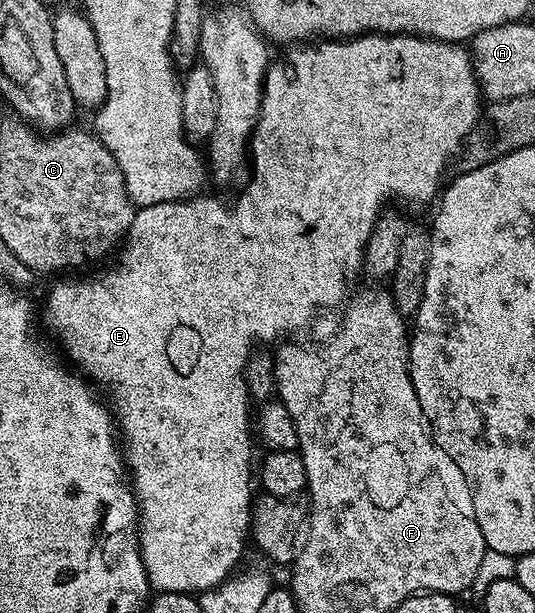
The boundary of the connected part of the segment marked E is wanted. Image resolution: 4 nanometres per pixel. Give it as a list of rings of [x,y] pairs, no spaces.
[[[362,33],[348,39],[297,43],[286,49],[289,50],[282,57],[274,56],[270,60],[269,69],[265,72],[261,106],[247,150],[251,165],[253,161],[254,177],[234,199],[233,205],[225,206],[219,198],[206,195],[184,201],[155,201],[152,205],[142,205],[134,212],[129,232],[123,238],[123,248],[116,254],[117,266],[114,269],[105,269],[94,277],[61,281],[51,286],[45,297],[45,321],[50,331],[69,348],[68,360],[74,366],[81,365],[77,367],[90,382],[109,388],[107,401],[119,426],[127,473],[131,478],[133,494],[139,502],[141,558],[149,575],[150,586],[162,593],[200,595],[217,588],[238,568],[237,560],[245,549],[245,541],[247,545],[251,533],[251,502],[255,497],[255,457],[253,461],[253,445],[249,442],[251,394],[245,366],[255,348],[253,340],[258,337],[261,340],[258,342],[269,343],[265,341],[273,341],[285,333],[297,333],[312,323],[320,305],[344,302],[345,273],[358,272],[362,268],[373,228],[386,208],[385,200],[398,197],[409,205],[429,201],[433,196],[434,200],[442,188],[441,176],[449,160],[452,157],[454,160],[460,154],[469,132],[476,129],[477,122],[483,117],[483,94],[477,80],[475,62],[464,44],[412,33]]]

